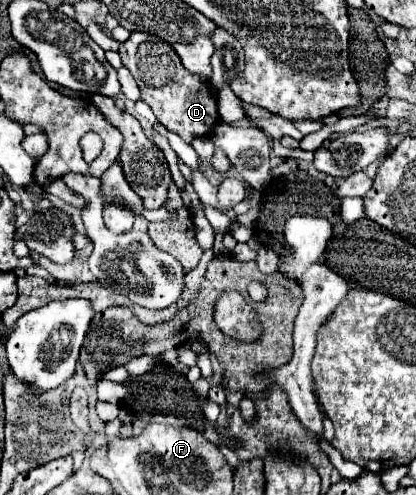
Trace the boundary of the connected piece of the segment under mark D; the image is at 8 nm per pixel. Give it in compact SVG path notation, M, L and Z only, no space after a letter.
M131 32L131 36L121 42L119 54L141 90L141 100L151 106L153 114L165 128L179 134L187 144L211 132L219 120L217 98L205 78L185 70L179 54L167 42L153 34Z

